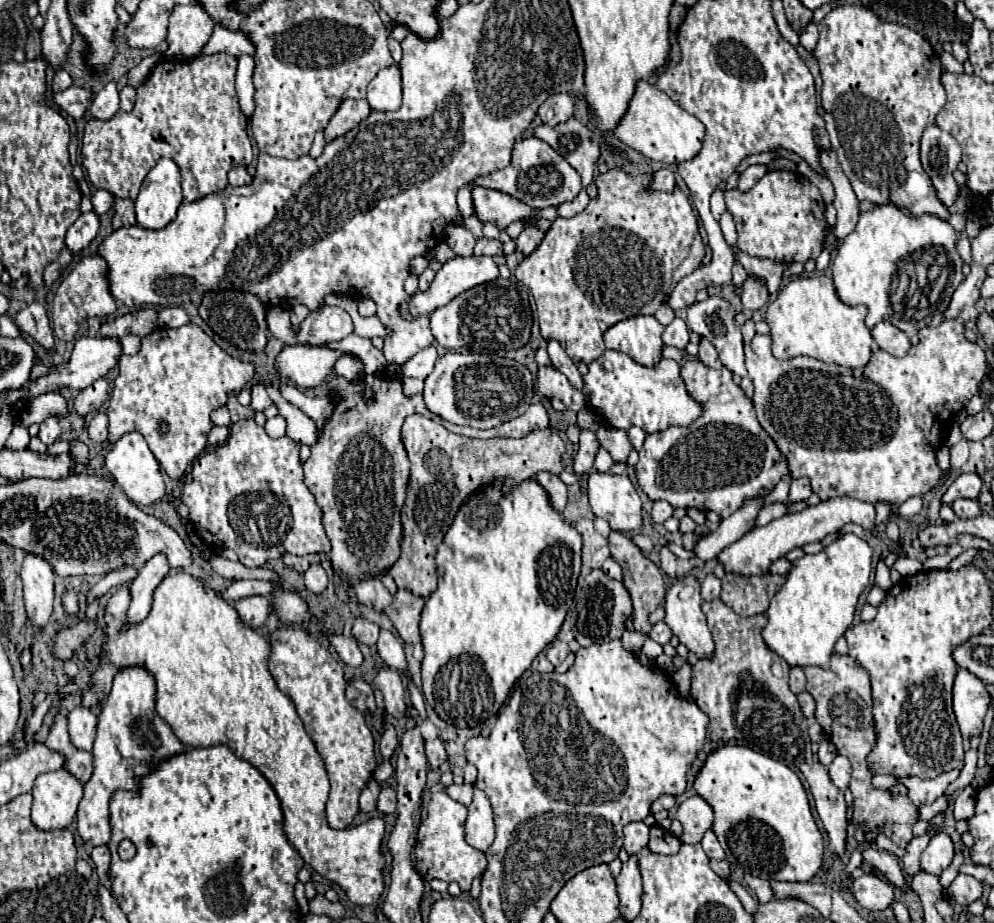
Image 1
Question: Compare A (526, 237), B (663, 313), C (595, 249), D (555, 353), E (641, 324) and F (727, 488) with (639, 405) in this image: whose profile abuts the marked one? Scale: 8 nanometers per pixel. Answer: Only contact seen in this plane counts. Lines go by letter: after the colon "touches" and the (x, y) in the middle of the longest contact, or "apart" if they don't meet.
A: apart
B: apart
C: touches (598, 357)
D: touches (583, 383)
E: touches (633, 359)
F: touches (691, 397)

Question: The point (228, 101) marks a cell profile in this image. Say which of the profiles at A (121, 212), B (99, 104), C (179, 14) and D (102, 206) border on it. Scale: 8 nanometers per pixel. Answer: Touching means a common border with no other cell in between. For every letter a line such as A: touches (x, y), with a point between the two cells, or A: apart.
A: touches (125, 198)
B: touches (105, 119)
C: touches (181, 57)
D: touches (107, 191)

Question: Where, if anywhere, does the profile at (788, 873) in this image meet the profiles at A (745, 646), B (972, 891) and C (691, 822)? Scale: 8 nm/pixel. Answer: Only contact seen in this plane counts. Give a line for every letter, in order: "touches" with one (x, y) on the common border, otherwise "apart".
A: touches (757, 751)
B: apart
C: touches (710, 806)

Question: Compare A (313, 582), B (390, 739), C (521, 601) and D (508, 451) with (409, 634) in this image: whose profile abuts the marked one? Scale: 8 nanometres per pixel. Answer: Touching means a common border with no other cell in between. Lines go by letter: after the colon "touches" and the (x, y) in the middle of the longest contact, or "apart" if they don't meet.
A: apart
B: apart
C: touches (420, 619)
D: touches (411, 592)

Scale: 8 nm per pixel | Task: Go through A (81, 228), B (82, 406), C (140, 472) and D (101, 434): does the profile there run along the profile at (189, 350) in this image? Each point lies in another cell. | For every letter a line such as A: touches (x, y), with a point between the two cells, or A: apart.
A: apart
B: touches (108, 397)
C: touches (145, 441)
D: touches (107, 426)

